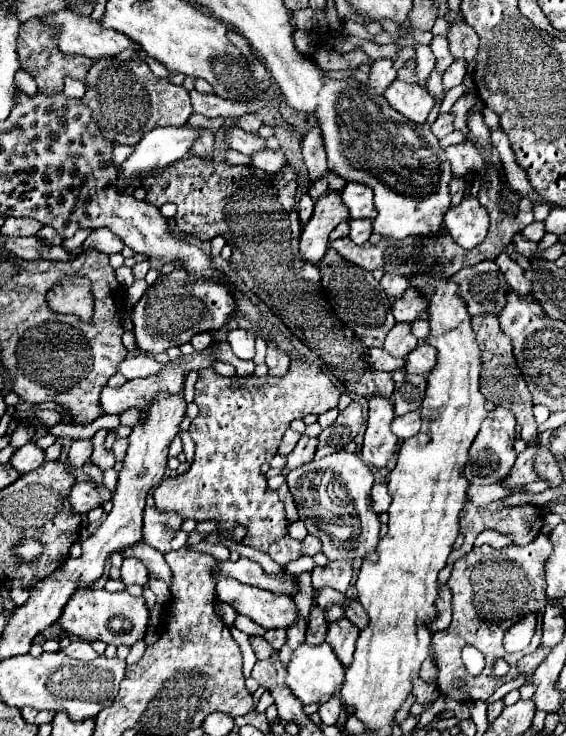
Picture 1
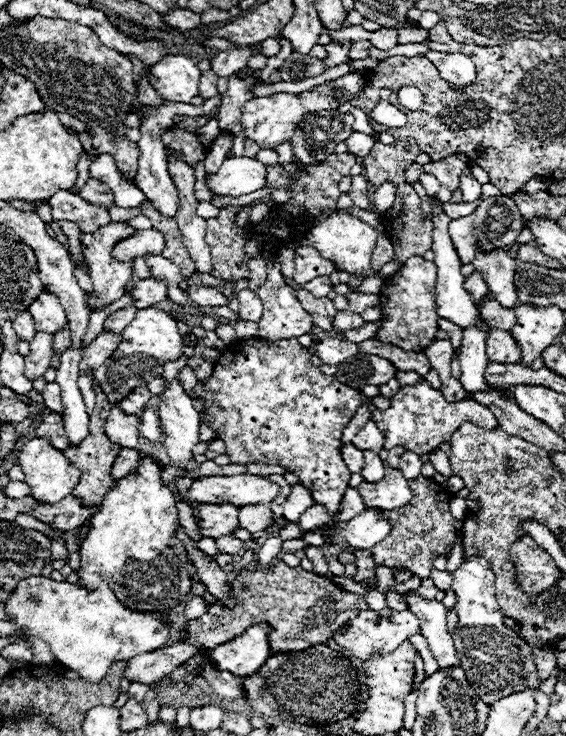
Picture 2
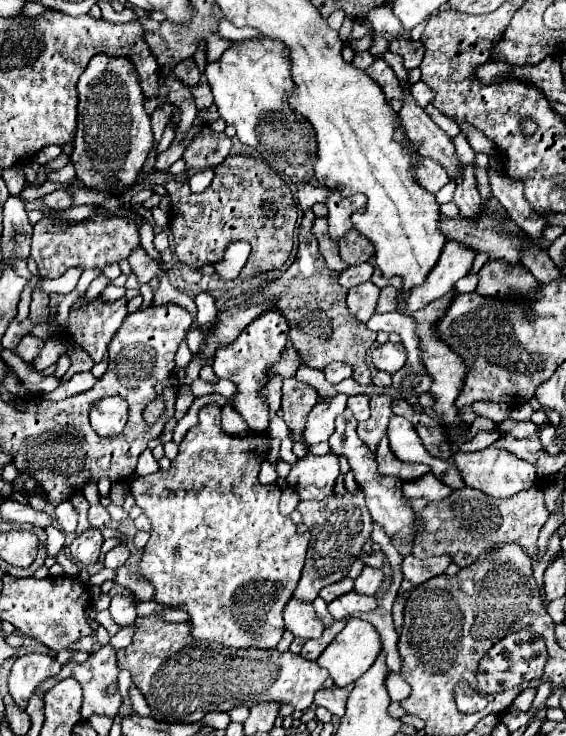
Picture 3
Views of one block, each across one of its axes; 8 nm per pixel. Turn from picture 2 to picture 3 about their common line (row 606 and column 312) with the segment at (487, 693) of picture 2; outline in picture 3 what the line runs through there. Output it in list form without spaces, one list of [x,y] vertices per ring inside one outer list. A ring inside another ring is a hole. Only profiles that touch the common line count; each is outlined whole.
[[[310,454],[292,466],[288,482],[302,500],[322,500],[328,494],[332,494],[338,476],[340,462],[336,454],[326,456]]]

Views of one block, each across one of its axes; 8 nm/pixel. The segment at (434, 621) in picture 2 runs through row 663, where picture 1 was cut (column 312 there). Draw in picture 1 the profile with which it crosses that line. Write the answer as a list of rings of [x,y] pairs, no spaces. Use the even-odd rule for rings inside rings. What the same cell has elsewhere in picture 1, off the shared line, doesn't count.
[[[302,436],[296,444],[296,448],[288,454],[288,470],[296,468],[296,466],[302,466],[306,462],[310,462],[316,454],[316,446],[318,446],[318,440],[316,438],[308,438],[308,436]]]

